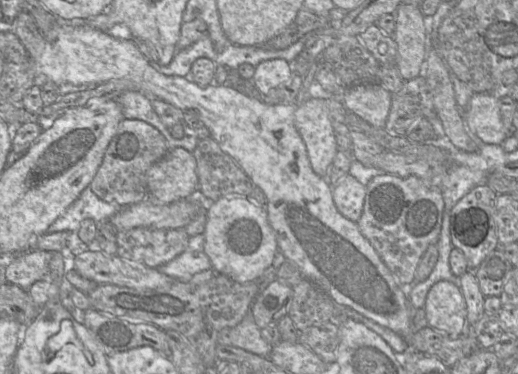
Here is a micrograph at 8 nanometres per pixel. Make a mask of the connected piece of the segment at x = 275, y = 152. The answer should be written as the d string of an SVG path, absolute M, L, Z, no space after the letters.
M57 22L56 38L46 41L39 59L34 60L34 66L35 84L39 86L46 80L53 81L58 86L63 83L84 86L112 79L126 79L130 82L131 89L141 92L151 101L159 98L183 112L188 109L196 111L200 121L209 130L210 137L222 151L234 159L253 185L263 191L268 221L276 233L279 251L285 259L298 267L303 278L323 289L335 305L354 309L364 317L393 330L409 344L415 332L412 325L414 310L408 300L407 288L396 281L376 250L361 234L358 224L337 210L332 197L332 185L325 177L313 171L305 143L295 127L295 104L268 105L231 86L210 84L200 87L185 77L164 75L152 67L133 40L116 38L85 24L71 26L58 25Z

